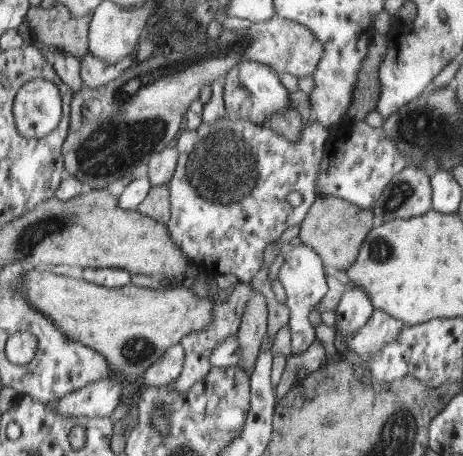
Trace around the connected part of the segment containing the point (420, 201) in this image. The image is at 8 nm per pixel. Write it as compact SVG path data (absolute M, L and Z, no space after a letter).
M407 166L389 181L373 204L375 226L423 216L432 210L430 176L420 167Z

